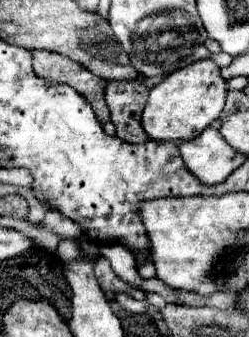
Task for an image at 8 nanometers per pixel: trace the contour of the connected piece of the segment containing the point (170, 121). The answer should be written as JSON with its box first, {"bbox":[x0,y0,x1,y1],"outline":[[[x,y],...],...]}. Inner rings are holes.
{"bbox":[143,61,227,143],"outline":[[[211,61],[191,63],[171,75],[167,75],[159,85],[149,93],[143,111],[143,129],[149,139],[159,143],[165,141],[191,141],[217,117],[221,117],[227,95],[227,83],[219,75],[219,67]]]}

